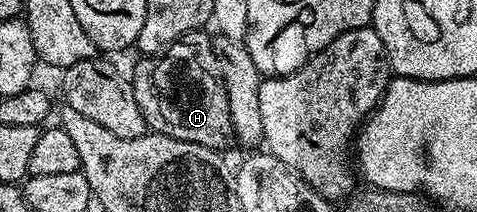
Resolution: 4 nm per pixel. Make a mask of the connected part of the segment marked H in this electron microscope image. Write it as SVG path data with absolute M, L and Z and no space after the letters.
M204 30L187 32L163 52L155 56L141 55L130 71L130 79L145 125L153 133L224 150L234 140L228 87L224 85L212 36L206 33Z

